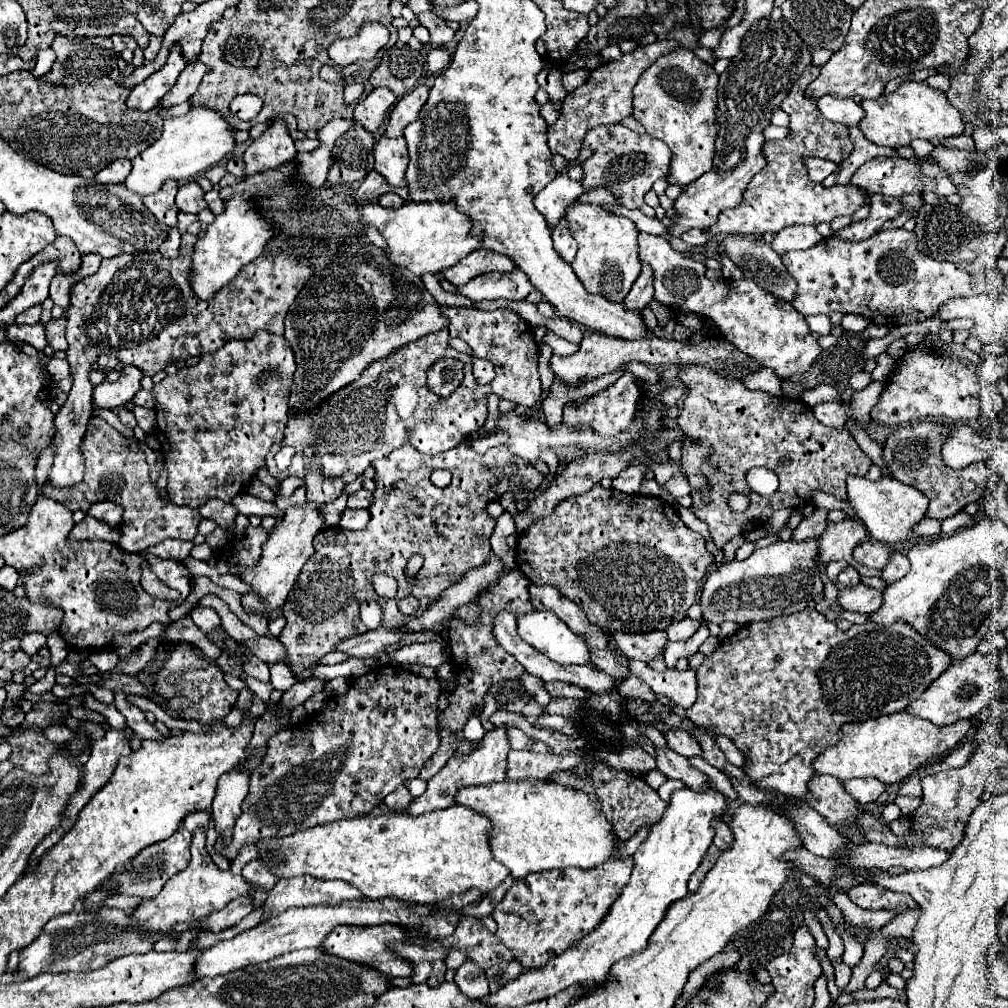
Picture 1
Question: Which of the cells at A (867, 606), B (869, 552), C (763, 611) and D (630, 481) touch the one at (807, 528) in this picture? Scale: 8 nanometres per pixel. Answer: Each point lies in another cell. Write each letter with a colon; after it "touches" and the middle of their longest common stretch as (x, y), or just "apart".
A: apart
B: apart
C: touches (804, 540)
D: apart

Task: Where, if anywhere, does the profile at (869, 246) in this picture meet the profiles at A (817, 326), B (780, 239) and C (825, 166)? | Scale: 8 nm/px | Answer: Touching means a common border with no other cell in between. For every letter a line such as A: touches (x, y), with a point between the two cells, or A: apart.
A: touches (816, 314)
B: touches (803, 249)
C: apart

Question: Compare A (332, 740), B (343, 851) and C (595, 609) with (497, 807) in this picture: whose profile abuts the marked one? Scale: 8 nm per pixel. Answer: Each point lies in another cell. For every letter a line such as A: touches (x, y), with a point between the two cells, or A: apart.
A: apart
B: touches (487, 834)
C: apart

